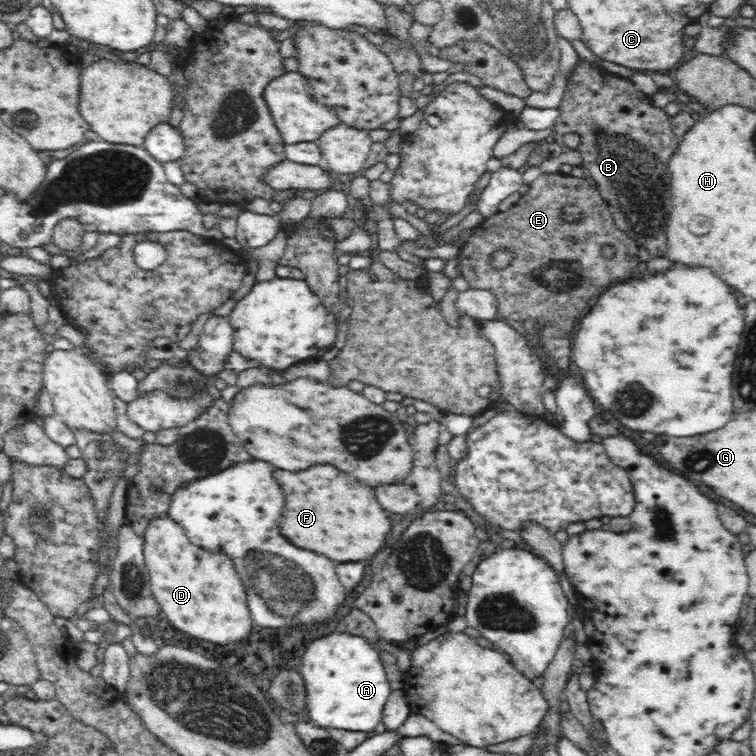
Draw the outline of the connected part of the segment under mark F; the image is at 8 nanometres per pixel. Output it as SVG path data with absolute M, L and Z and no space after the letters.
M310 466L310 470L300 470L298 474L278 470L278 482L282 482L282 494L286 494L286 522L282 522L281 534L296 546L324 554L336 562L370 558L382 546L390 530L390 520L387 512L380 512L370 486L362 486L358 480L342 474L336 466Z

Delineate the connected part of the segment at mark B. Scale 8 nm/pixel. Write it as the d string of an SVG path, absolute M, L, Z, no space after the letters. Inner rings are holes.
M580 64L576 68L576 72L570 76L570 82L568 82L568 88L566 88L566 94L564 94L564 100L560 104L560 116L554 124L555 133L562 136L566 134L575 133L580 136L580 142L577 144L576 149L580 152L580 158L582 158L580 166L582 167L582 179L592 185L596 186L601 198L606 202L607 207L610 209L613 219L617 224L617 227L624 231L640 248L647 250L650 259L664 257L667 254L667 238L666 238L666 222L668 222L668 214L670 214L670 171L669 160L678 148L679 140L676 140L676 136L672 134L671 122L668 122L668 116L662 112L662 110L656 110L652 108L648 96L636 89L636 86L629 80L612 73L607 72L602 76L600 69L588 68L584 64Z

